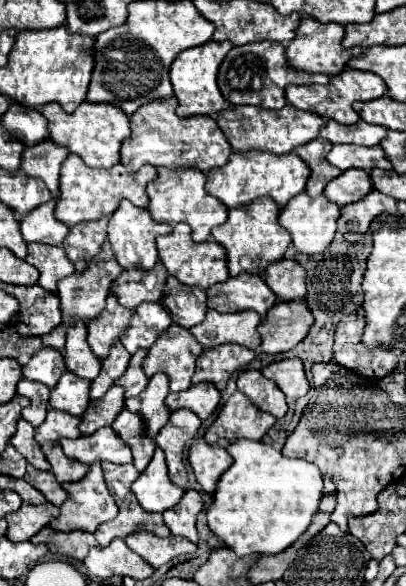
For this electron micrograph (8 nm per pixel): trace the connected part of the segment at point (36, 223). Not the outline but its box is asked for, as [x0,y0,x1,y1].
[20,198,70,246]

